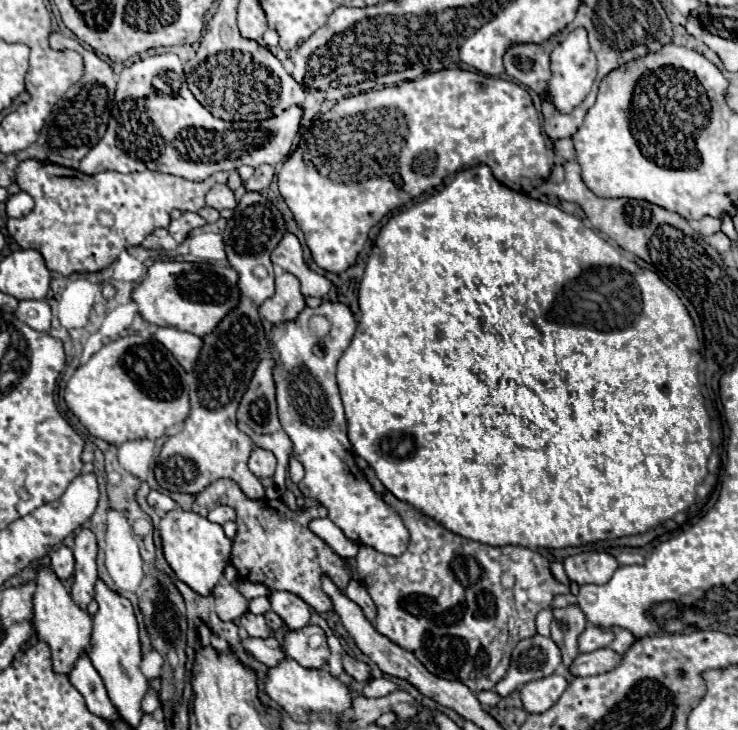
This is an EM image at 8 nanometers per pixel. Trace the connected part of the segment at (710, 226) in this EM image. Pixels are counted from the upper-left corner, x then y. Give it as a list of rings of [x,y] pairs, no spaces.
[[[702,217],[696,221],[696,227],[702,235],[712,235],[712,233],[720,231],[720,221],[714,217]]]

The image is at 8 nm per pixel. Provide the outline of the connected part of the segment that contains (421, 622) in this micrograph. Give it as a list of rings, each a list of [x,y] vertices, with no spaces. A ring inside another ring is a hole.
[[[370,467],[364,469],[366,481],[372,489],[402,517],[410,531],[410,545],[404,555],[390,557],[368,545],[360,545],[356,555],[356,569],[360,581],[366,585],[376,605],[376,631],[388,637],[398,647],[414,653],[414,657],[436,677],[462,681],[470,691],[494,689],[506,675],[510,653],[520,639],[536,635],[536,615],[552,605],[556,595],[568,595],[570,587],[558,583],[550,573],[550,561],[528,547],[492,547],[478,541],[464,539],[412,505],[396,499],[378,481]]]

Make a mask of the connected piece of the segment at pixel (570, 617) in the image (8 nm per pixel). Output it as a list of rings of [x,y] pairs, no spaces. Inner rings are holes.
[[[568,605],[560,609],[552,609],[552,639],[562,651],[562,663],[570,667],[578,651],[578,635],[586,627],[586,617],[578,605]]]

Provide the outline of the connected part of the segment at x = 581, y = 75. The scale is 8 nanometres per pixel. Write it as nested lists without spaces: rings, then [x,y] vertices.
[[[576,27],[562,43],[558,43],[552,49],[550,71],[552,71],[552,77],[548,81],[546,99],[550,99],[550,103],[554,103],[554,107],[558,107],[560,113],[574,111],[590,93],[596,77],[596,55],[588,45],[588,33],[584,33],[584,29]]]

